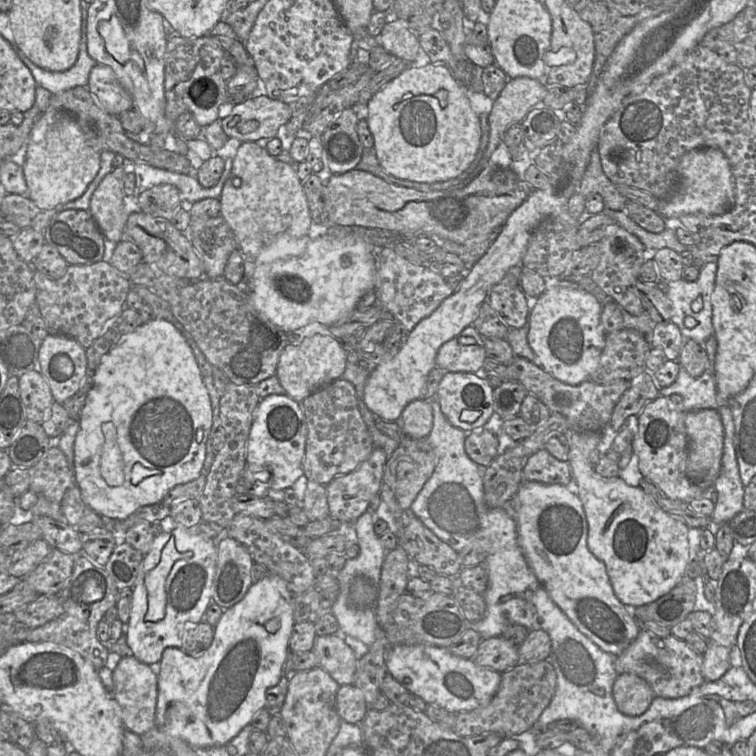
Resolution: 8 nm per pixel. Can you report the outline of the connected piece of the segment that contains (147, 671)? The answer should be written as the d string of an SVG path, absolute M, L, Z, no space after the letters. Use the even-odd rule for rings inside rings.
M133 655L123 656L114 665L113 683L112 696L121 708L125 729L138 736L153 729L155 727L158 679L151 667Z

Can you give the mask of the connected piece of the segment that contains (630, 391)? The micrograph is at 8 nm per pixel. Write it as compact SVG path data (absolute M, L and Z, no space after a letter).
M647 370L629 380L628 388L612 412L610 420L612 428L618 432L629 416L638 415L646 404L659 396L659 389L653 373Z

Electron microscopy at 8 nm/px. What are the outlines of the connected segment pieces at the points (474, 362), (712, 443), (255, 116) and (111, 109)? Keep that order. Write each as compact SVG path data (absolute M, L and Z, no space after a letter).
M473 326L445 342L436 355L436 367L446 372L476 373L486 360L484 338Z
M717 410L685 413L688 437L687 476L702 488L712 488L722 467L724 428Z
M262 90L233 106L230 114L222 120L222 129L230 138L243 142L276 137L279 128L292 116L289 104L274 100Z
M96 64L89 75L88 89L108 113L119 116L133 107L131 95L119 83L112 68Z

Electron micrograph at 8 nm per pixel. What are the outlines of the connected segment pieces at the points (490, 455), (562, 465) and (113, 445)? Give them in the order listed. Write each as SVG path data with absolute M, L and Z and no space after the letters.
M484 427L466 433L465 451L480 467L488 466L498 455L498 445L497 436Z
M545 449L527 457L522 475L523 480L564 486L568 486L572 479L568 461L558 460Z
M113 423L102 424L104 446L101 457L100 472L103 479L111 487L121 486L124 482L124 461L117 443L117 431Z

